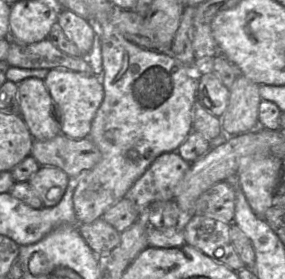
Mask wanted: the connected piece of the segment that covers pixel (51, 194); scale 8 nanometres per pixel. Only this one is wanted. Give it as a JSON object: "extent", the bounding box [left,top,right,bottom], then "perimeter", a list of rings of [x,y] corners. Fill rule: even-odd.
{"extent":[28,166,73,207],"perimeter":[[[40,166],[28,183],[41,199],[43,207],[52,207],[59,203],[67,187],[73,182],[57,167]]]}

